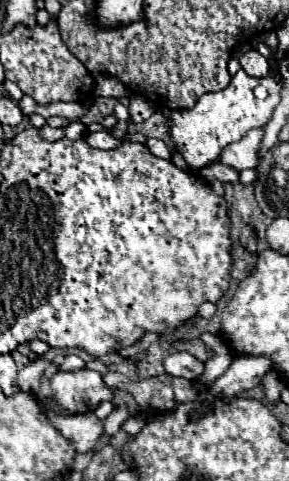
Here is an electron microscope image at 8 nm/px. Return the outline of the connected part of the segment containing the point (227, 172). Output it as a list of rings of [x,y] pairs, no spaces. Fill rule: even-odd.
[[[217,162],[217,164],[213,164],[211,168],[201,170],[201,172],[205,174],[205,180],[207,180],[207,182],[213,182],[213,178],[219,180],[219,182],[231,182],[231,184],[239,180],[239,172],[233,170],[231,166],[221,164],[221,162]]]

